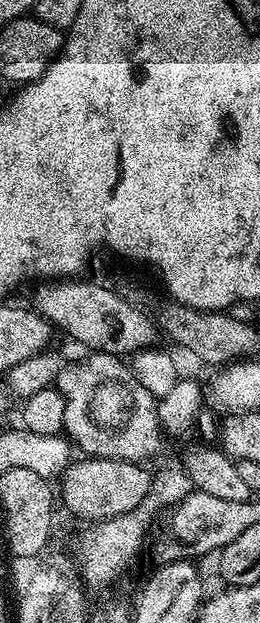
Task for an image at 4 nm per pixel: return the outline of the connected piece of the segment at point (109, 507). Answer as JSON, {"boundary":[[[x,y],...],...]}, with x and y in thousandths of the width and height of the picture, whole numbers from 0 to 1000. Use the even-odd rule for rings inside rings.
{"boundary":[[[350,732],[312,734],[312,742],[281,740],[246,753],[238,766],[223,774],[223,799],[246,804],[246,812],[277,825],[327,831],[327,839],[365,841],[404,838],[415,831],[450,831],[469,823],[492,823],[531,815],[546,803],[562,803],[562,790],[577,785],[588,762],[554,756],[558,750],[535,742],[488,742],[450,735],[358,735]]]}

